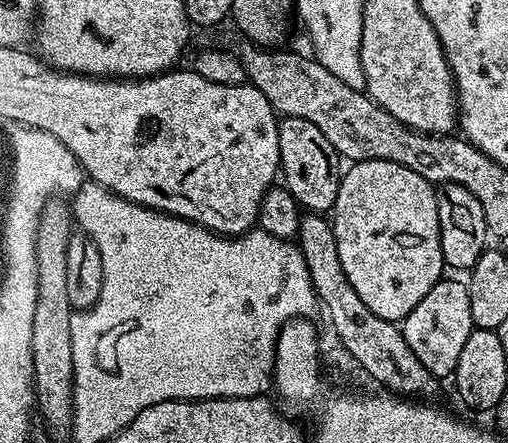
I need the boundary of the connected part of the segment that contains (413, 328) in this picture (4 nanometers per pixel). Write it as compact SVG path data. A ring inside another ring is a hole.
M443 278L424 294L424 298L400 321L400 329L411 350L420 360L421 365L434 377L450 378L456 370L456 362L460 362L460 353L464 351L464 342L468 342L468 334L474 332L472 322L472 302L470 289L458 280Z

